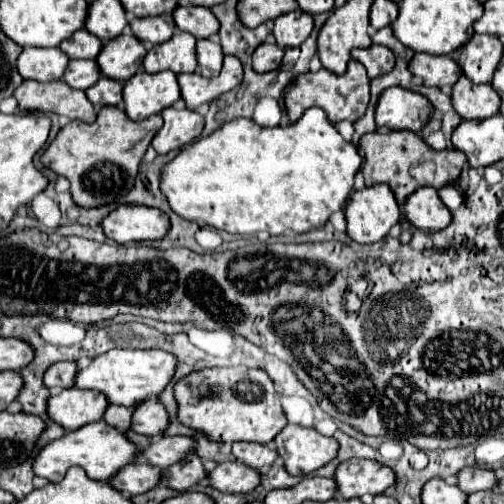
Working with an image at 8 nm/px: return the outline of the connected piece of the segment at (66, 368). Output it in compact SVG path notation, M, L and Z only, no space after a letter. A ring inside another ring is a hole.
M59 361L51 365L45 371L45 385L49 389L67 389L73 387L75 375L77 375L77 363L75 361Z

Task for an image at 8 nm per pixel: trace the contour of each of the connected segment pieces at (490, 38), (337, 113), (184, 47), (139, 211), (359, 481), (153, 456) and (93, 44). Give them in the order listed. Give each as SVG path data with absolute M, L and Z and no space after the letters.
M473 35L451 57L473 83L491 83L491 77L503 55L503 45L495 35Z
M349 61L347 71L343 75L335 75L327 69L319 69L317 73L301 73L299 77L293 77L293 87L283 95L287 117L291 123L295 123L309 107L321 107L327 113L327 119L331 123L335 121L357 121L363 117L367 105L369 105L369 77L363 65L359 61Z
M175 31L169 41L149 49L149 53L143 59L143 69L147 73L159 73L165 69L173 71L175 75L193 73L197 69L195 43L197 39L189 33Z
M119 205L101 221L101 227L115 243L155 241L167 235L169 217L145 205Z
M349 459L341 463L335 471L337 493L343 499L381 495L387 487L395 483L395 473L391 467L369 459Z
M161 437L137 455L137 461L147 461L163 471L185 459L195 449L193 437Z
M87 29L75 31L67 41L63 41L63 45L59 45L59 49L67 53L69 59L95 59L101 47L101 39L91 35Z

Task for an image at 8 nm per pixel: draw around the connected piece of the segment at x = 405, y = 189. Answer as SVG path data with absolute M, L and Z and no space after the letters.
M387 131L387 133L367 133L359 139L359 147L363 149L365 163L361 165L361 173L365 177L365 185L377 185L385 183L391 187L395 199L399 205L405 203L405 199L415 193L419 187L431 185L435 189L441 189L443 183L449 183L461 175L461 169L465 165L465 153L453 149L445 151L433 151L423 143L423 139L413 131Z

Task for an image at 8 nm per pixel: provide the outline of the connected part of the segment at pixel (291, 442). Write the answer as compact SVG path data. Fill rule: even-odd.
M291 423L275 437L275 445L291 475L309 475L333 461L339 453L339 443L333 437Z

